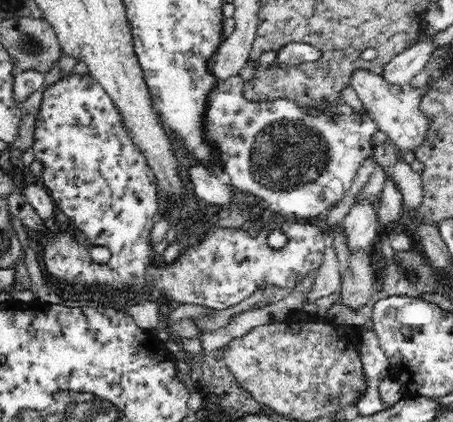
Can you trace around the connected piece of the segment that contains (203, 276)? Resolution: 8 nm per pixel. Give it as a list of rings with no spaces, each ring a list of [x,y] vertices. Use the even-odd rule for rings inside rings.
[[[73,75],[63,78],[57,86],[43,92],[41,111],[36,116],[35,142],[33,150],[35,158],[43,162],[44,171],[41,176],[45,190],[51,192],[54,203],[63,214],[73,222],[78,234],[84,234],[90,246],[105,246],[111,253],[111,259],[105,264],[92,261],[89,249],[72,238],[71,231],[57,232],[49,229],[44,239],[37,242],[45,247],[44,261],[47,271],[69,284],[87,284],[94,286],[110,285],[115,290],[132,288],[135,292],[155,290],[165,294],[165,302],[171,299],[181,304],[196,304],[214,310],[223,310],[239,304],[251,296],[260,286],[275,285],[277,288],[293,289],[301,278],[313,270],[318,270],[324,262],[328,250],[326,232],[314,224],[299,224],[292,220],[285,223],[283,232],[288,242],[281,250],[274,250],[267,245],[268,230],[261,230],[256,238],[247,234],[245,228],[239,230],[215,228],[209,238],[201,242],[199,249],[181,256],[165,270],[153,268],[153,250],[150,246],[150,235],[158,216],[160,200],[157,199],[157,187],[153,173],[146,165],[144,158],[134,148],[125,129],[122,128],[121,117],[114,108],[111,97],[87,75]]]

